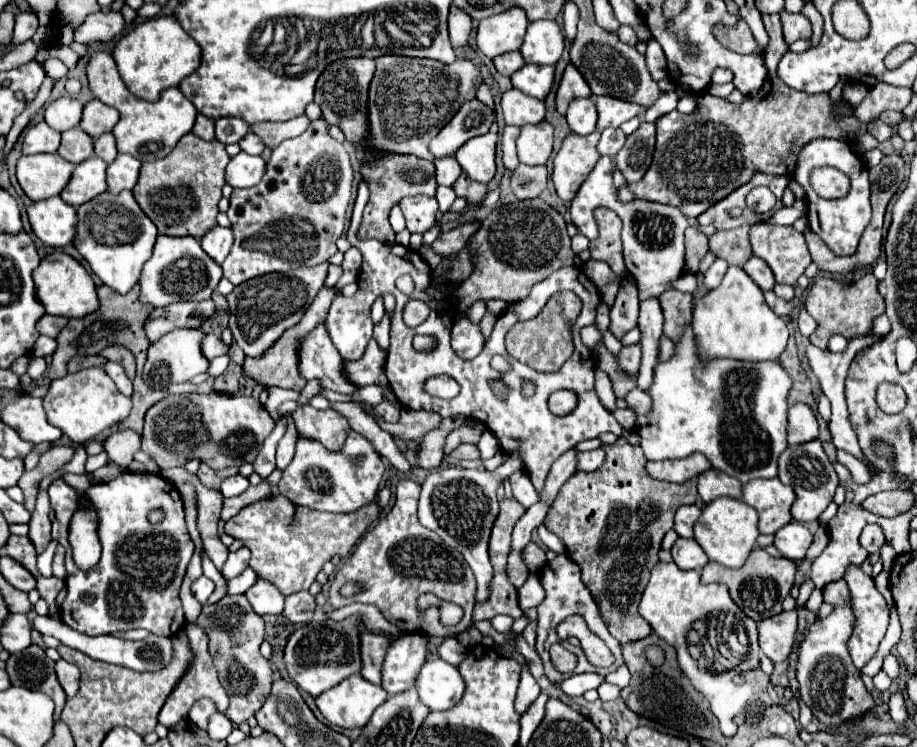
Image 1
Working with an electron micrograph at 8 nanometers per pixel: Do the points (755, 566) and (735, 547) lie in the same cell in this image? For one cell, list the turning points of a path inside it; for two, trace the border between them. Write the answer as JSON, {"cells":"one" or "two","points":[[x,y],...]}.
{"cells":"two","points":[[710,561],[715,561],[730,569],[739,569],[746,564],[752,549],[755,549],[755,546],[757,546]]}

